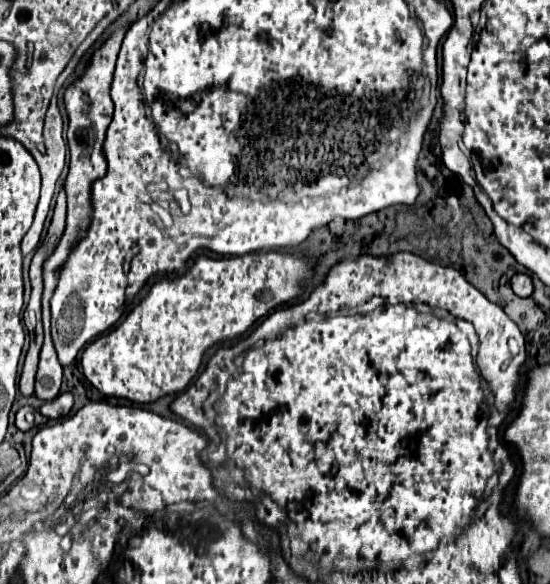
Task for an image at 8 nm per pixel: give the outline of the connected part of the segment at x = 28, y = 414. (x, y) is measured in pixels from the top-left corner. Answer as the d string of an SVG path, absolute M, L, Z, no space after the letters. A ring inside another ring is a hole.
M30 406L20 408L16 412L16 428L22 430L22 432L26 432L26 430L30 430L34 426L36 426L36 422L34 422L34 408L30 408Z

